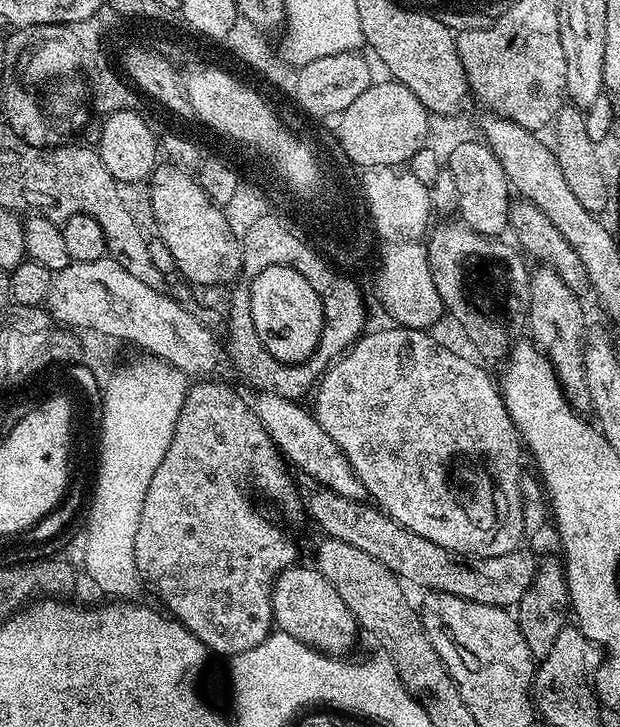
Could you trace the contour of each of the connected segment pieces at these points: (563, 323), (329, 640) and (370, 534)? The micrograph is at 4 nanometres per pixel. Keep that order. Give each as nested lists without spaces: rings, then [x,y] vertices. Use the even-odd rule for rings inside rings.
[[[540,266],[537,269],[532,272],[532,281],[528,287],[526,320],[530,325],[530,332],[532,328],[531,339],[552,363],[552,369],[560,380],[560,387],[563,388],[569,404],[580,410],[587,409],[590,401],[584,373],[586,335],[584,336],[584,308],[580,305],[581,297],[572,292],[570,286],[565,286],[562,278],[558,278],[552,268]]]
[[[300,567],[282,570],[272,587],[272,619],[275,627],[290,634],[290,638],[298,638],[298,642],[310,646],[315,652],[337,658],[347,657],[347,652],[356,644],[356,619],[350,614],[346,602],[342,602],[338,590],[326,582],[316,567]]]
[[[304,472],[297,475],[296,482],[299,501],[303,502],[323,535],[365,551],[409,585],[412,583],[427,591],[454,594],[483,605],[512,608],[519,604],[522,594],[533,581],[538,560],[526,548],[495,558],[460,555],[406,530],[371,503],[368,505],[364,504],[365,501],[338,495]]]

